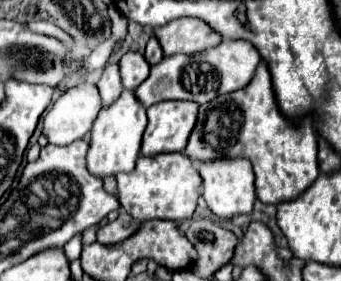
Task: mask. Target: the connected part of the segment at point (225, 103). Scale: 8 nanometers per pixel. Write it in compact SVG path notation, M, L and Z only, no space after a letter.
M261 62L251 82L227 96L219 96L199 108L199 120L191 132L185 154L191 160L205 162L215 158L249 158L257 176L257 198L265 204L279 204L303 194L319 176L317 134L313 120L293 122L277 106L271 74Z

